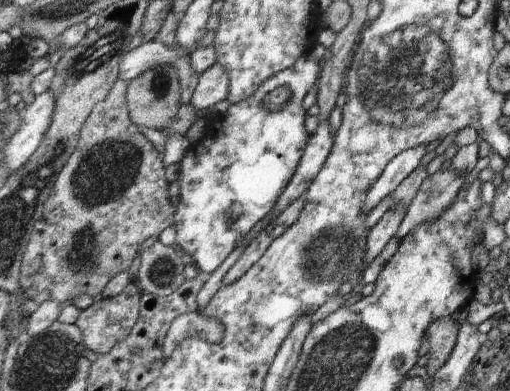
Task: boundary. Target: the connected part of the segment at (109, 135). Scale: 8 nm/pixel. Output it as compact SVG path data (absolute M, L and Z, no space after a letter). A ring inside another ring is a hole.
M122 79L117 80L112 89L110 89L106 99L94 105L94 110L90 113L85 125L82 127L76 150L70 155L68 162L62 167L62 171L56 175L54 187L52 187L50 196L46 199L44 207L42 207L41 219L36 223L34 233L30 235L30 242L28 247L26 247L26 251L24 251L24 259L21 262L19 283L23 296L33 307L37 307L49 300L67 305L70 304L72 299L76 299L80 295L95 297L102 293L112 277L116 277L118 273L129 271L133 260L140 255L138 251L144 241L150 239L150 237L160 236L166 228L174 226L175 208L172 206L168 195L170 184L165 177L163 161L156 147L140 133L139 127L130 120L126 105L128 85L129 83Z

